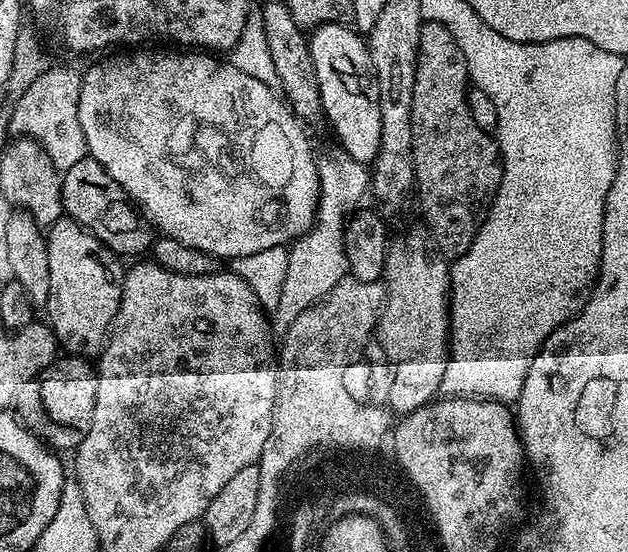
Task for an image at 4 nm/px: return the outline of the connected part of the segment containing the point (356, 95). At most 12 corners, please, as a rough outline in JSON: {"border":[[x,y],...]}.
{"border":[[342,23],[310,42],[326,123],[343,154],[375,163],[378,77]]}

